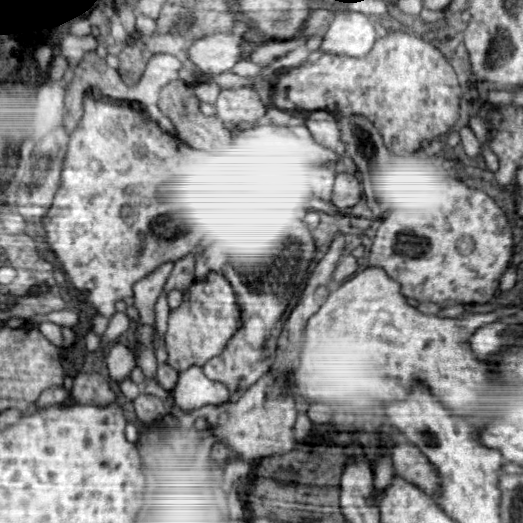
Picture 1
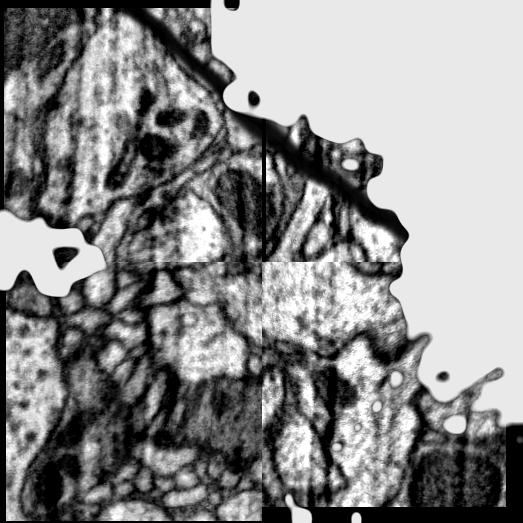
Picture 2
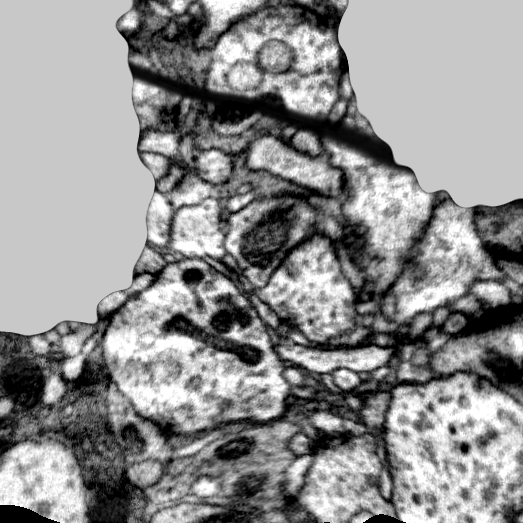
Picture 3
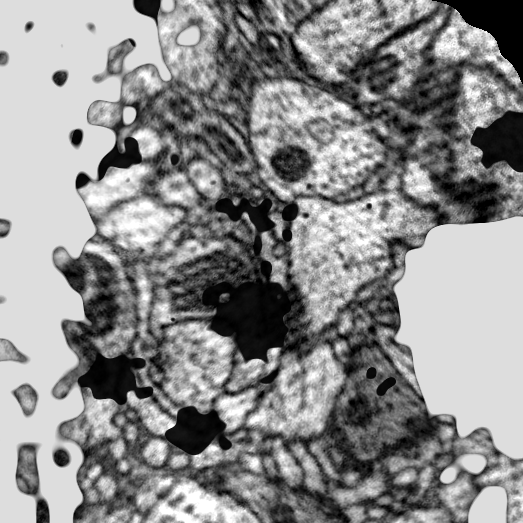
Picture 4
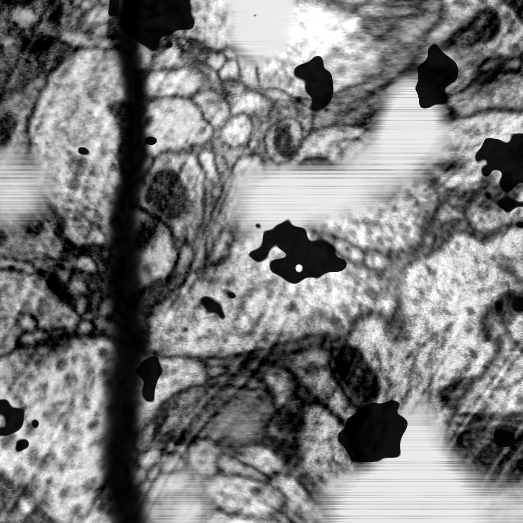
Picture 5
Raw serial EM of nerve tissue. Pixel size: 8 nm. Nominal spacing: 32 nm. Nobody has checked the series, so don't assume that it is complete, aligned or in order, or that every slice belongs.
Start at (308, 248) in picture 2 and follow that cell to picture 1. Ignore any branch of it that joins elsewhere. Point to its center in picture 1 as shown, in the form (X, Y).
(343, 271)

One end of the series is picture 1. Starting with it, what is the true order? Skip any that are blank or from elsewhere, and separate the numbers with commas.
1, 4, 2, 3, 5

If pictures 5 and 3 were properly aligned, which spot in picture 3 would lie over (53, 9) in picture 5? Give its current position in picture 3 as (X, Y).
(56, 357)

